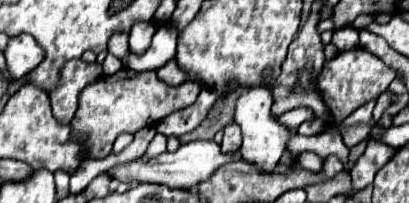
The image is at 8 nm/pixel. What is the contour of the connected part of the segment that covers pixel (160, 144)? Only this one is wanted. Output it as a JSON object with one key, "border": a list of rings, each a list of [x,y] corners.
{"border":[[[156,135],[156,137],[152,139],[146,155],[148,155],[148,157],[158,157],[158,155],[164,153],[164,151],[166,151],[166,137],[164,137],[164,135]]]}

